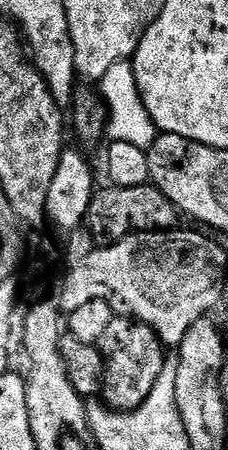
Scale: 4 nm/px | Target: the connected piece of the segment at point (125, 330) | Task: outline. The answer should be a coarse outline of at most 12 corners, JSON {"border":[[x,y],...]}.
{"border":[[115,316],[97,345],[102,401],[136,410],[165,361],[155,329]]}

